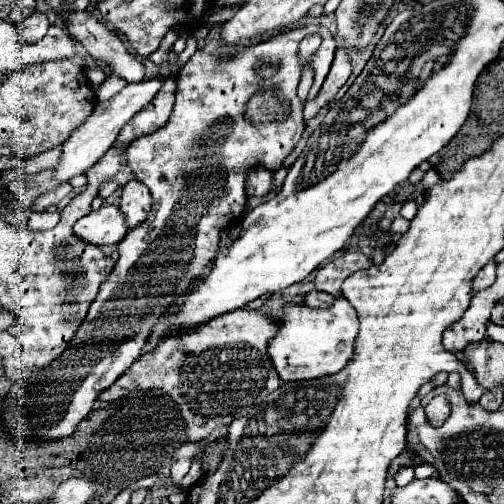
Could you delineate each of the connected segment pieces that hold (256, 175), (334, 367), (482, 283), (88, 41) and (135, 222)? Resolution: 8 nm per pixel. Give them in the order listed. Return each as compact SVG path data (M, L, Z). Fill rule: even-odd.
M255 168L247 176L245 190L253 198L267 198L267 194L271 190L271 184L273 184L273 174L269 170L265 170L265 168Z
M339 296L329 308L309 308L305 304L285 304L279 318L279 334L269 342L269 358L283 382L311 380L339 372L353 354L359 332L359 318L347 298Z
M491 260L487 266L483 266L483 270L479 270L479 274L475 274L473 292L489 288L493 282L495 282L495 260Z
M77 12L69 16L67 30L85 46L85 50L99 64L105 66L109 74L115 74L125 82L143 82L145 66L133 54L127 52L119 36L105 24L97 22L85 12Z
M129 180L121 190L119 208L123 210L129 228L139 226L147 218L147 212L151 208L151 194L147 186L143 186L139 180Z

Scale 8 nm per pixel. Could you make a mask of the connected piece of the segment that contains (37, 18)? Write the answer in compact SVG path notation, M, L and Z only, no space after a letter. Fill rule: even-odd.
M33 12L23 22L17 24L17 30L23 42L39 42L47 34L49 26L51 24L43 12Z

